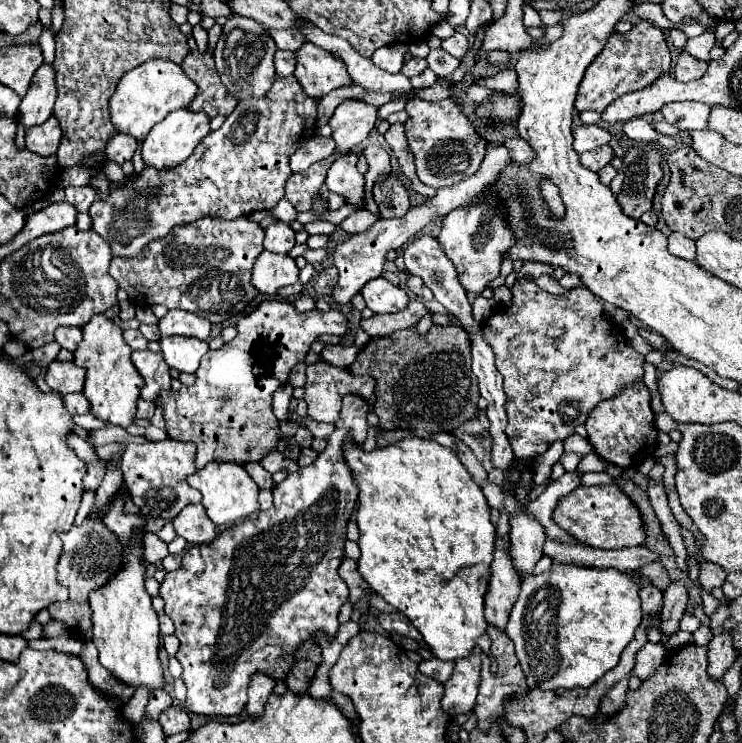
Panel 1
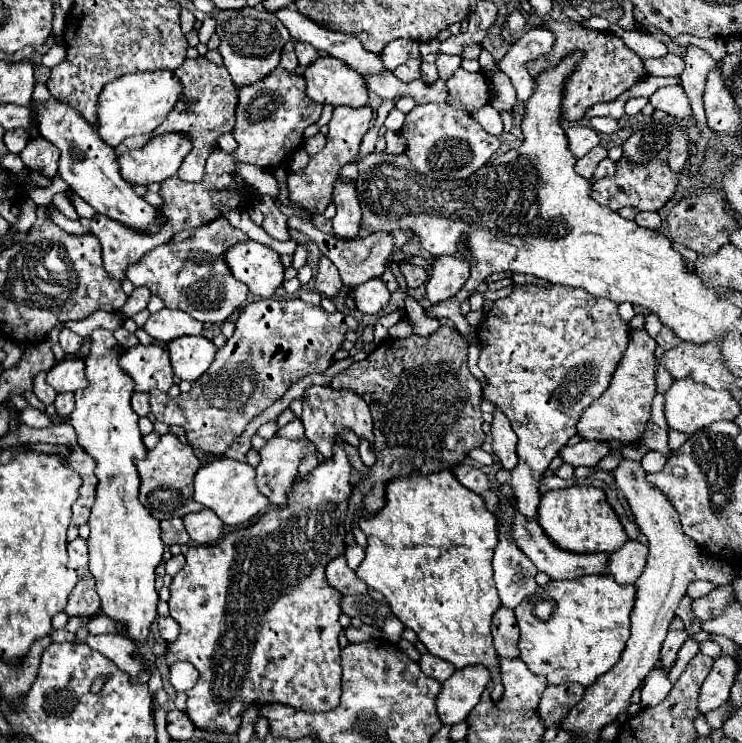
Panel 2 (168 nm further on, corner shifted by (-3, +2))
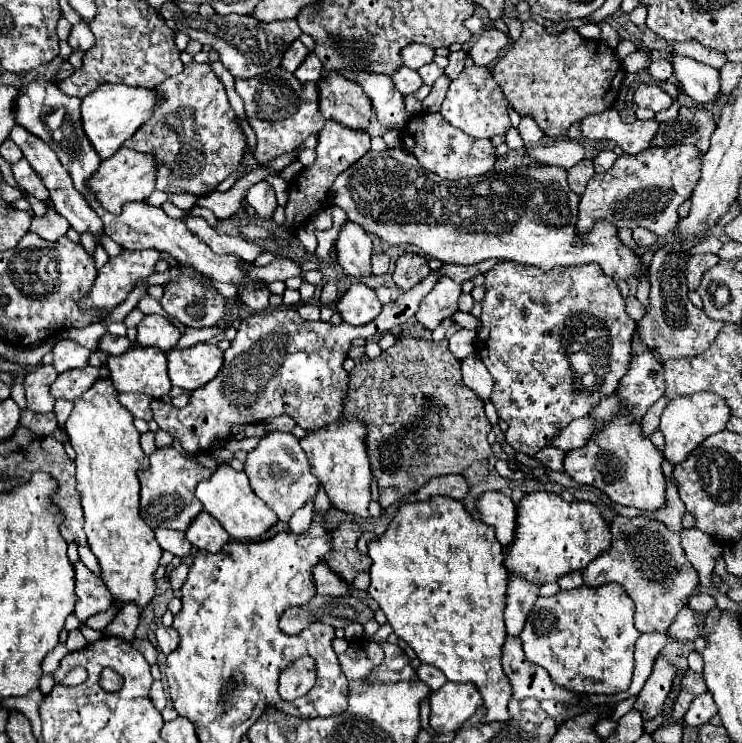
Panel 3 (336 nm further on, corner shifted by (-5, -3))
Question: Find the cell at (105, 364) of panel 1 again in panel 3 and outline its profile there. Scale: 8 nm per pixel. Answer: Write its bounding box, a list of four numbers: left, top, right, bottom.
[64,378,162,610]

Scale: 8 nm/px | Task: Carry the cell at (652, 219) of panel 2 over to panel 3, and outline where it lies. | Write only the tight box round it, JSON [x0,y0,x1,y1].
[634,228,658,248]

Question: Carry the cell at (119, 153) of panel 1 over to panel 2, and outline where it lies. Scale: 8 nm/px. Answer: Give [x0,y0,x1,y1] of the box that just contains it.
[116,59,238,183]

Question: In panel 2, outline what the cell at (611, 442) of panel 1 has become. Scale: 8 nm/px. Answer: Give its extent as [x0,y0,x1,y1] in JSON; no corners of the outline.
[576,329,656,441]

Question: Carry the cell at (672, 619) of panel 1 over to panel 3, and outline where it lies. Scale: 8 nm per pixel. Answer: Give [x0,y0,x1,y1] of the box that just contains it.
[634,656,676,718]

